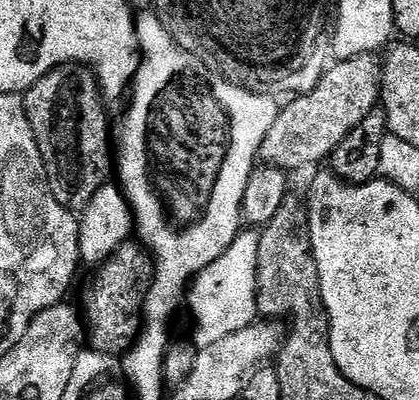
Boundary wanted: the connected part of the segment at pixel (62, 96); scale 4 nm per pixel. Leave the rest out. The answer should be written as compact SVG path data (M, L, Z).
M68 63L44 75L23 98L55 201L74 213L84 211L91 197L110 182L109 171L111 175L115 167L111 147L109 151L107 100L96 73L79 63Z

